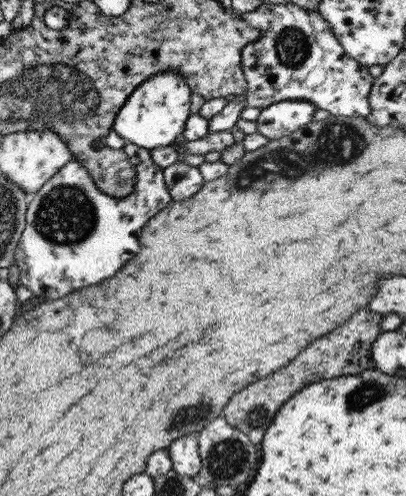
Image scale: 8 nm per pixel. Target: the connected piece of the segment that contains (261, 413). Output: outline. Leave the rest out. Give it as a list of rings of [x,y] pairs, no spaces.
[[[360,309],[342,327],[312,341],[290,365],[247,385],[242,391],[236,393],[224,409],[225,420],[243,431],[250,441],[259,447],[266,428],[275,419],[276,412],[280,411],[280,407],[303,387],[324,379],[356,375],[369,368],[370,348],[382,333],[380,327],[382,318],[383,316],[378,313]]]

